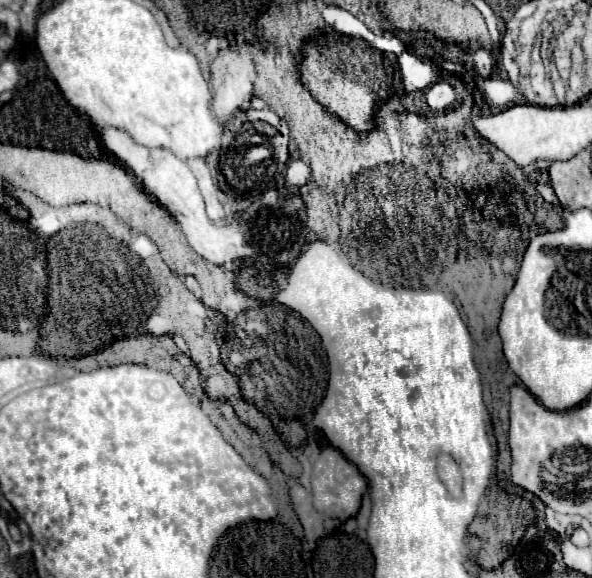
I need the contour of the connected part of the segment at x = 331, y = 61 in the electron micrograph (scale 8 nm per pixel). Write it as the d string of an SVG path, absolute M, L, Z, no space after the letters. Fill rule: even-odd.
M327 31L311 35L301 43L297 73L311 97L355 133L373 131L377 127L377 111L393 97L395 69L383 61L379 49L359 37Z

